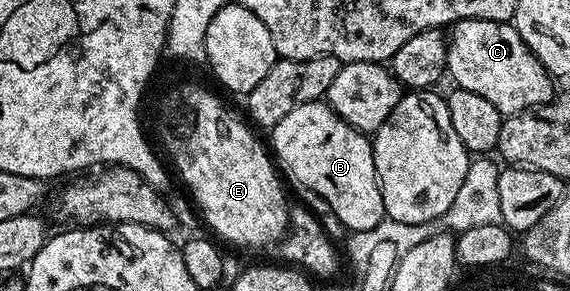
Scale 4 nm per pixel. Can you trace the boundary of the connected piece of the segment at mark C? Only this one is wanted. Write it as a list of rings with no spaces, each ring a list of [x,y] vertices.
[[[465,18],[461,22],[454,22],[447,34],[447,60],[445,69],[448,77],[454,78],[456,85],[467,92],[476,92],[491,104],[502,116],[517,114],[521,110],[529,110],[532,106],[544,106],[545,103],[554,101],[554,79],[539,64],[539,60],[523,44],[523,36],[519,36],[517,27],[512,21],[496,22],[495,20],[479,20],[478,18]]]

